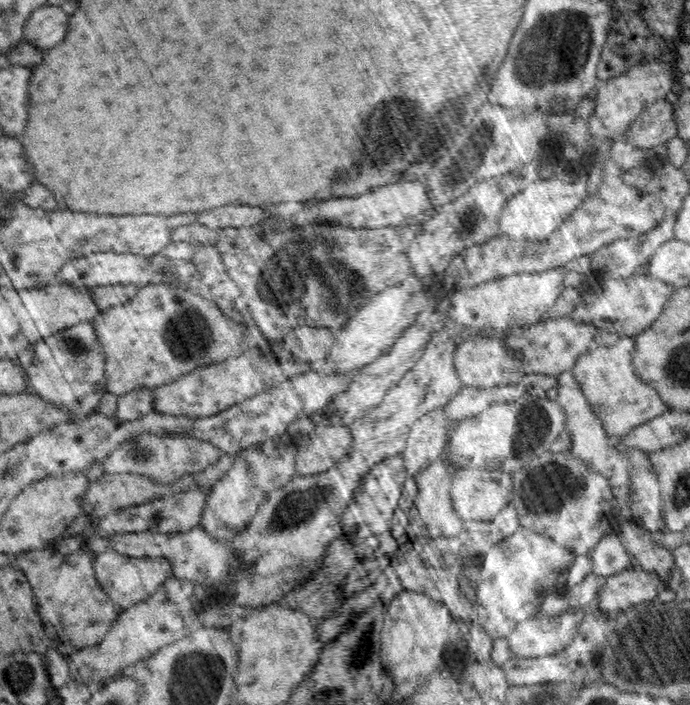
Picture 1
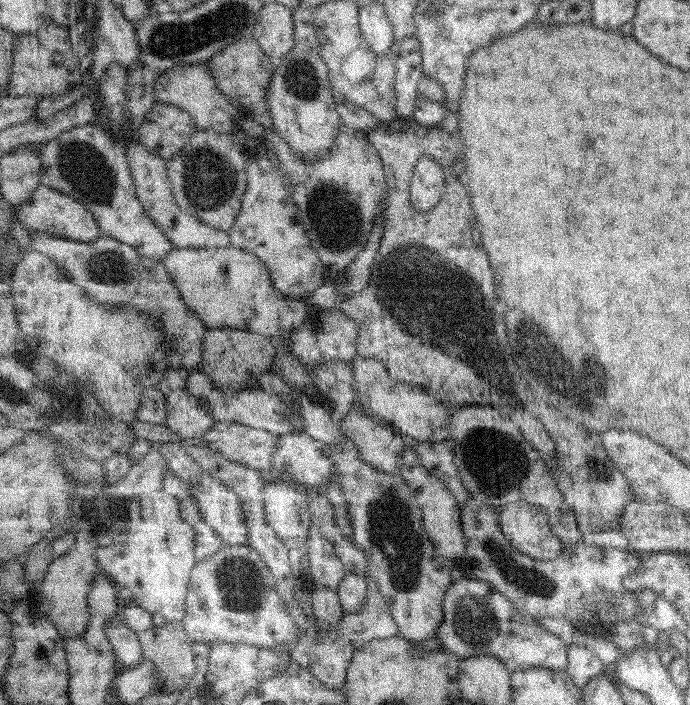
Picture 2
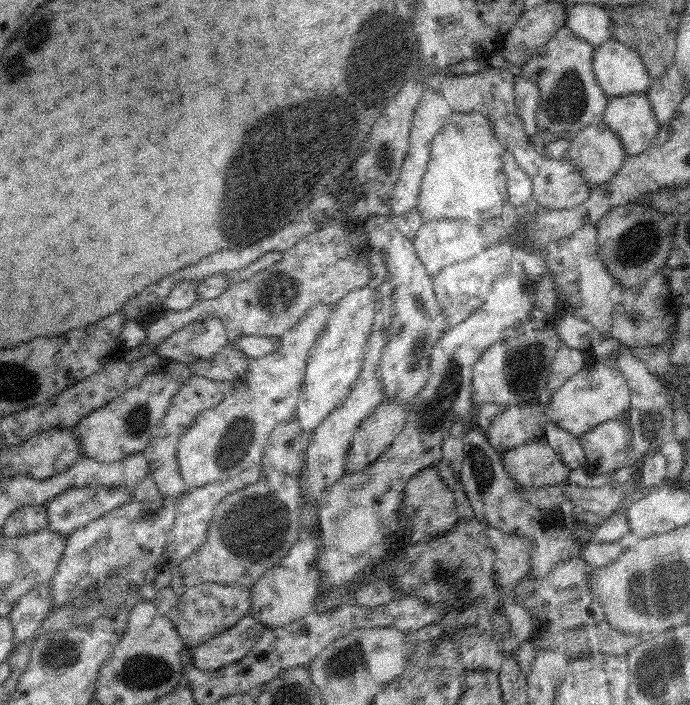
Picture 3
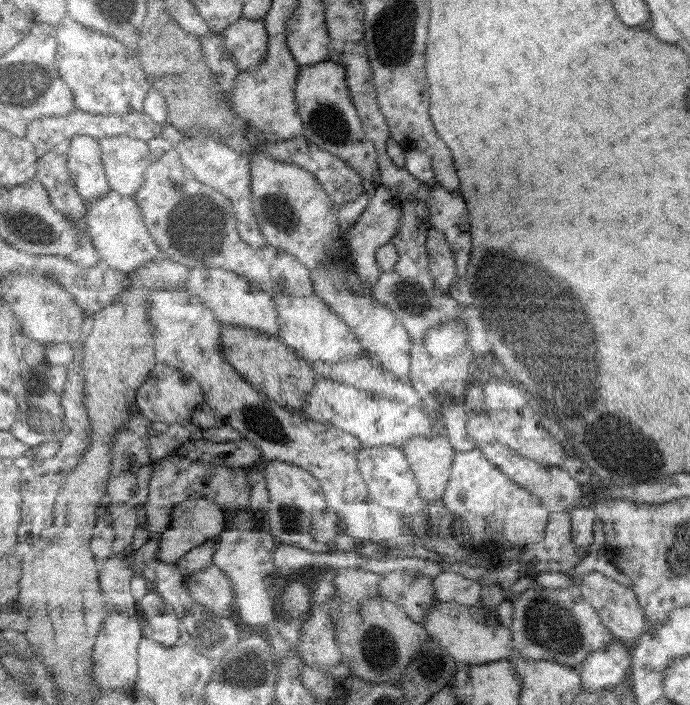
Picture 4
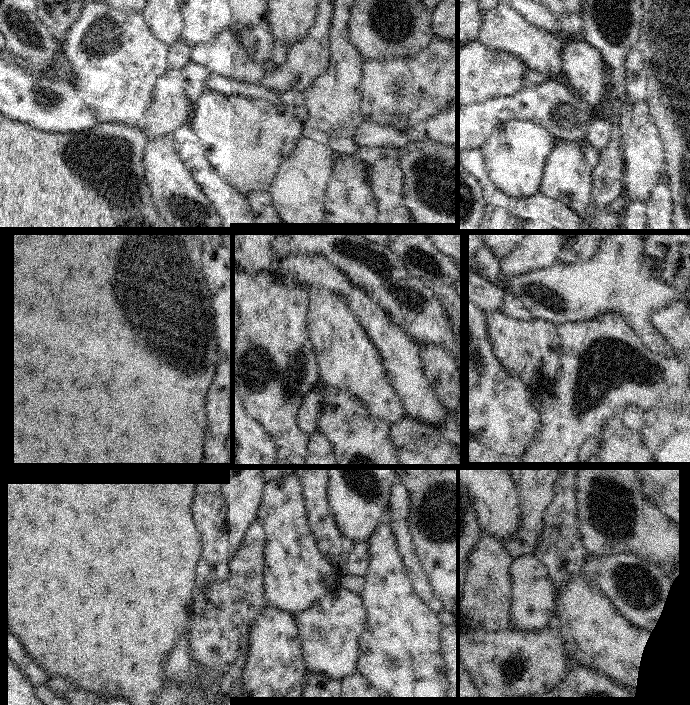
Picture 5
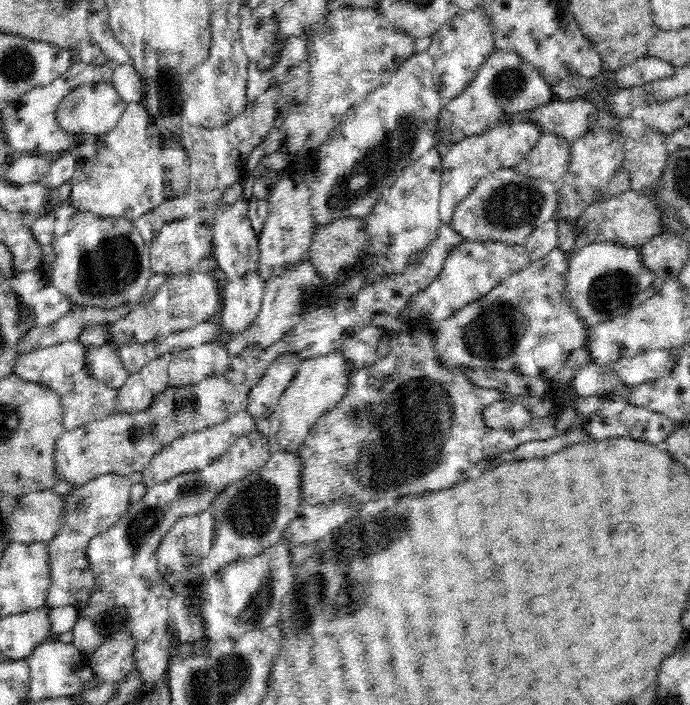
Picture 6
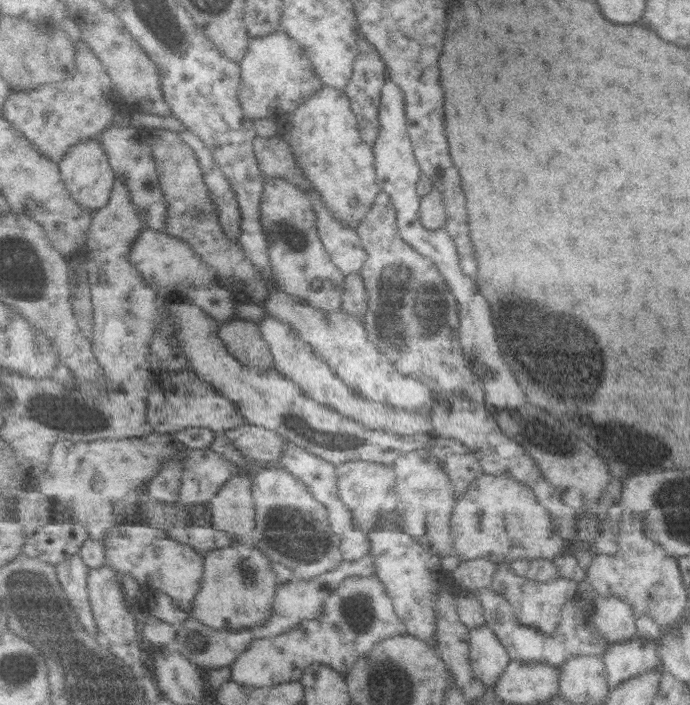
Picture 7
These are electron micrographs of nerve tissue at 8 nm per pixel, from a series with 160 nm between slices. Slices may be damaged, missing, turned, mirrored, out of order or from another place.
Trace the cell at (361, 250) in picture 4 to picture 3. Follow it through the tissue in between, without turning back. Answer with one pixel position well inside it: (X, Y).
(201, 338)

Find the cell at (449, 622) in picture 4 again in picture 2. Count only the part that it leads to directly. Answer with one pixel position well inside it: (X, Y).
(484, 679)

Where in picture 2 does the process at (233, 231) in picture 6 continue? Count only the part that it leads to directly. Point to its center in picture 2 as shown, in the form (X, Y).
(246, 445)

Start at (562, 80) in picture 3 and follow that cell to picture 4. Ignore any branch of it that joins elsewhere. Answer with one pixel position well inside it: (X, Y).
(549, 624)

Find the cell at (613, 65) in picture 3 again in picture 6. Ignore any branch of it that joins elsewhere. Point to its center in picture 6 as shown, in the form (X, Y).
(15, 639)

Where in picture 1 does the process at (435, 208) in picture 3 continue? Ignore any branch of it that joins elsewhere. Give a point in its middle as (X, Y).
(534, 213)

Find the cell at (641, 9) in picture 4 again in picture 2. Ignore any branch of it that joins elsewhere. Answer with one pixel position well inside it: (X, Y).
(616, 5)

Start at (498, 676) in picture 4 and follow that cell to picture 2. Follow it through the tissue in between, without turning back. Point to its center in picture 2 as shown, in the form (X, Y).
(548, 699)

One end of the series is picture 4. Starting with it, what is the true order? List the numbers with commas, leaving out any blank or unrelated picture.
4, 3, 5, 7, 1, 6, 2

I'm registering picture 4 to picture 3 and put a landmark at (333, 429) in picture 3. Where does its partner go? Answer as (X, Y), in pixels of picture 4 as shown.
(273, 323)

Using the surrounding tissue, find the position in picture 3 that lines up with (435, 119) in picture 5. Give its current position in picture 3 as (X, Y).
(584, 324)

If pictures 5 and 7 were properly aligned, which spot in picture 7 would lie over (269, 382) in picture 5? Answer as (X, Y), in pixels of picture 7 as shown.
(412, 294)

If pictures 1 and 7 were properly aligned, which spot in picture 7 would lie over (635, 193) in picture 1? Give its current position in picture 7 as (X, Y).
(550, 612)

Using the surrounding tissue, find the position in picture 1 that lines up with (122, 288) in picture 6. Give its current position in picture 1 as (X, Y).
(546, 468)

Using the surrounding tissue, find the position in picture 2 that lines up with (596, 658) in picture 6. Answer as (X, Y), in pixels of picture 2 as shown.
(668, 125)

